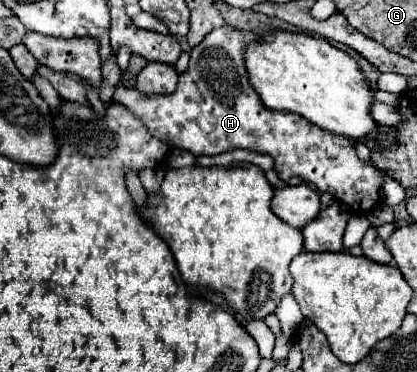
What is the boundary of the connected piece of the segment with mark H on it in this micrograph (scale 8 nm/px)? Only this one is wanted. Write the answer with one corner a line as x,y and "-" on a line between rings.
232,27
214,29
192,49
190,67
180,75
178,87
172,95
154,95
148,99
142,97
138,89
118,83
114,99
138,115
150,133
170,147
186,149
196,157
212,157
232,149
270,155
274,159
274,171
282,181
298,175
320,191
342,201
342,205
352,213
370,213
380,203
380,171
362,163
348,139
338,139
338,135
314,127
306,123
306,119
298,119
297,114
264,107
258,93
248,83
242,59
242,51
254,37
252,31

